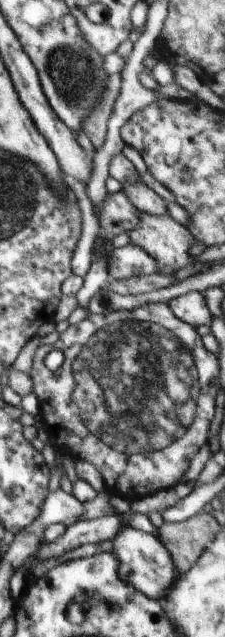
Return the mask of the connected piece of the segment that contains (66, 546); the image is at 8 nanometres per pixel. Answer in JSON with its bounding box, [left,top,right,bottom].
[25,514,128,571]

